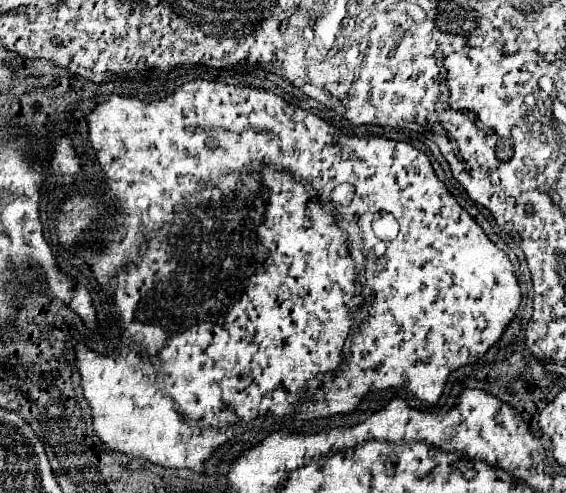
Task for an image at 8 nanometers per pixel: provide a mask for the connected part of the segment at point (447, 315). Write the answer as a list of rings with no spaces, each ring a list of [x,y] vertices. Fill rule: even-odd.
[[[195,79],[195,81],[183,83],[171,95],[167,95],[165,99],[159,99],[159,101],[143,101],[143,99],[129,97],[129,95],[111,95],[107,101],[99,103],[85,117],[85,121],[87,121],[87,131],[89,131],[89,143],[95,149],[97,161],[103,169],[103,181],[109,187],[107,195],[115,197],[115,207],[101,209],[97,205],[89,205],[89,201],[84,201],[82,195],[69,196],[59,205],[59,211],[57,211],[57,235],[59,235],[59,241],[65,249],[69,249],[73,255],[79,255],[91,267],[98,283],[99,281],[107,281],[107,283],[99,283],[101,287],[112,290],[114,283],[111,281],[117,275],[113,303],[117,307],[118,320],[123,319],[123,325],[125,325],[124,340],[126,339],[131,349],[143,357],[135,355],[133,351],[123,353],[123,355],[120,353],[112,356],[101,355],[101,353],[89,351],[85,345],[75,345],[75,365],[81,375],[83,395],[89,403],[91,417],[93,417],[93,429],[95,429],[97,437],[109,449],[121,451],[121,453],[129,455],[131,459],[147,459],[153,465],[175,467],[175,469],[187,467],[187,469],[203,473],[205,461],[211,457],[211,453],[219,445],[223,445],[227,441],[227,436],[245,433],[236,433],[234,429],[237,427],[234,425],[247,426],[247,431],[256,433],[257,437],[264,440],[271,432],[278,432],[281,429],[293,432],[295,430],[289,430],[289,427],[303,427],[306,419],[313,420],[319,419],[319,417],[353,413],[367,393],[375,393],[375,391],[389,389],[389,387],[407,387],[421,401],[435,405],[445,389],[449,375],[453,371],[457,371],[459,367],[483,357],[487,353],[487,349],[491,349],[501,339],[501,335],[505,333],[507,325],[513,321],[513,317],[521,305],[521,289],[519,289],[515,269],[513,269],[509,257],[493,241],[489,241],[489,237],[475,223],[475,219],[455,201],[455,197],[445,187],[445,183],[441,183],[437,179],[427,155],[405,142],[391,141],[385,137],[345,135],[339,129],[335,129],[331,123],[327,123],[325,119],[321,119],[313,113],[307,113],[291,103],[285,103],[285,101],[281,103],[279,95],[265,91],[261,87],[227,85],[221,81],[205,81],[205,79]],[[251,161],[265,161],[265,165],[281,165],[283,169],[289,169],[295,177],[299,177],[301,183],[311,185],[323,201],[329,201],[331,191],[341,183],[349,183],[353,187],[353,203],[357,207],[358,225],[365,242],[365,249],[371,250],[379,242],[384,242],[387,245],[385,255],[371,257],[367,263],[365,287],[375,289],[375,303],[365,305],[361,309],[363,321],[353,317],[353,313],[365,303],[365,299],[361,297],[361,291],[355,281],[355,261],[349,253],[349,249],[351,249],[349,235],[345,229],[341,229],[337,225],[341,221],[339,213],[331,207],[325,207],[319,199],[313,199],[307,193],[307,189],[303,189],[303,185],[299,181],[295,181],[295,177],[291,177],[291,173],[287,173],[283,169],[267,169],[267,173],[243,173],[241,167],[249,165]],[[381,215],[393,215],[401,225],[399,235],[391,241],[379,239],[373,231],[374,218],[377,217],[375,218],[377,221],[377,219],[381,219]],[[147,229],[159,229],[159,233],[151,233],[151,237],[147,237],[147,251],[145,251],[143,259],[139,259],[136,264],[131,263],[135,257],[135,255],[127,255],[127,253],[131,253],[131,245],[133,245],[131,239],[139,231],[147,231]],[[93,245],[97,245],[97,251],[91,249]],[[351,331],[355,331],[355,335],[351,339],[351,357],[343,365],[343,369],[339,369],[343,363],[343,345],[345,345],[347,337],[351,335]],[[149,359],[153,365],[157,365],[161,369],[161,372],[155,374],[155,367],[153,367],[153,377],[151,377],[151,369],[149,369],[151,367]]]

